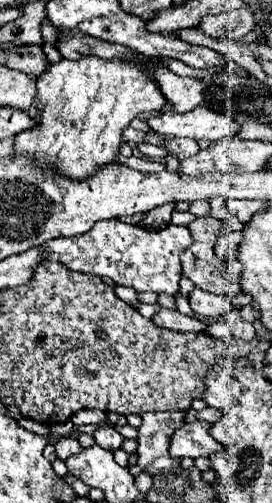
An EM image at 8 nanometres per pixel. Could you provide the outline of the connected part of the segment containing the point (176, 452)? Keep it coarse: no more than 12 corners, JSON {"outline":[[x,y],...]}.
{"outline":[[208,422],[184,424],[172,434],[172,458],[218,452]]}

